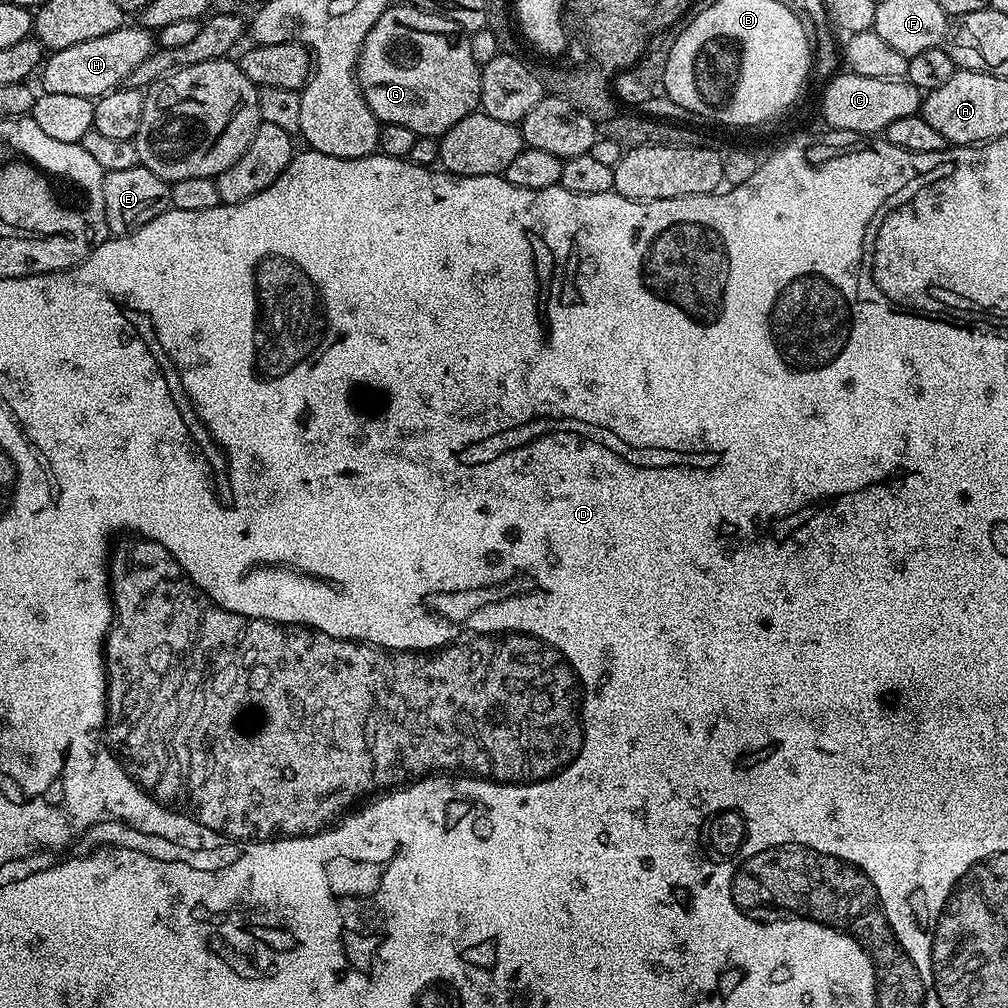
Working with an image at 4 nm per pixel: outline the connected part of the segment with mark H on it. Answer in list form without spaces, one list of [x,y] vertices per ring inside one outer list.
[[[125,26],[102,38],[90,38],[90,42],[78,42],[78,46],[66,46],[52,52],[43,61],[39,73],[43,91],[50,94],[78,94],[99,98],[123,85],[124,80],[154,50],[154,36],[149,29],[139,26]]]

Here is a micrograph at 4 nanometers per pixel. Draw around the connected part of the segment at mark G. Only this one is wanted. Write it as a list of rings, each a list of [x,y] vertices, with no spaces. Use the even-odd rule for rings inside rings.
[[[411,3],[408,4],[400,4],[397,8],[396,5],[390,6],[380,15],[378,22],[374,22],[374,26],[370,26],[370,34],[366,34],[366,42],[362,42],[362,50],[356,63],[356,81],[360,83],[360,92],[366,98],[366,106],[370,106],[370,110],[375,114],[381,125],[397,124],[398,126],[406,126],[409,130],[414,130],[417,136],[439,138],[443,136],[446,130],[450,130],[450,126],[462,122],[462,118],[466,118],[470,113],[480,108],[481,65],[476,64],[474,54],[470,54],[470,42],[464,29],[458,27],[454,22],[450,22],[444,16],[427,12],[413,6]]]

